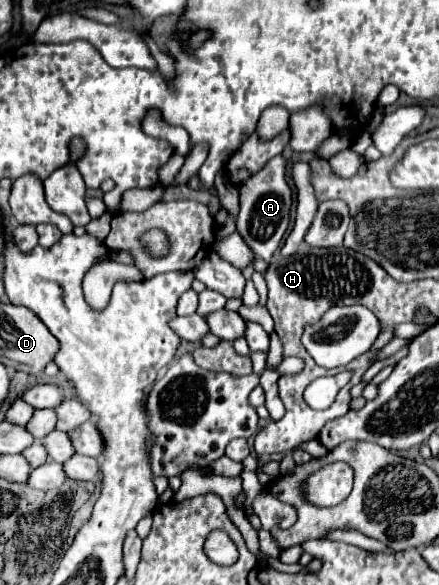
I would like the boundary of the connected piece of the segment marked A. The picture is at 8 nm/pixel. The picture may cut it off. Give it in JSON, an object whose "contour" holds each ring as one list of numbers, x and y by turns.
{"contour":[[283,155,273,157,255,177,245,181,239,187,239,203,241,203,241,211,237,217,239,235,255,251,257,257,271,261,271,255,277,251,291,219,293,191,287,183,287,159]]}

